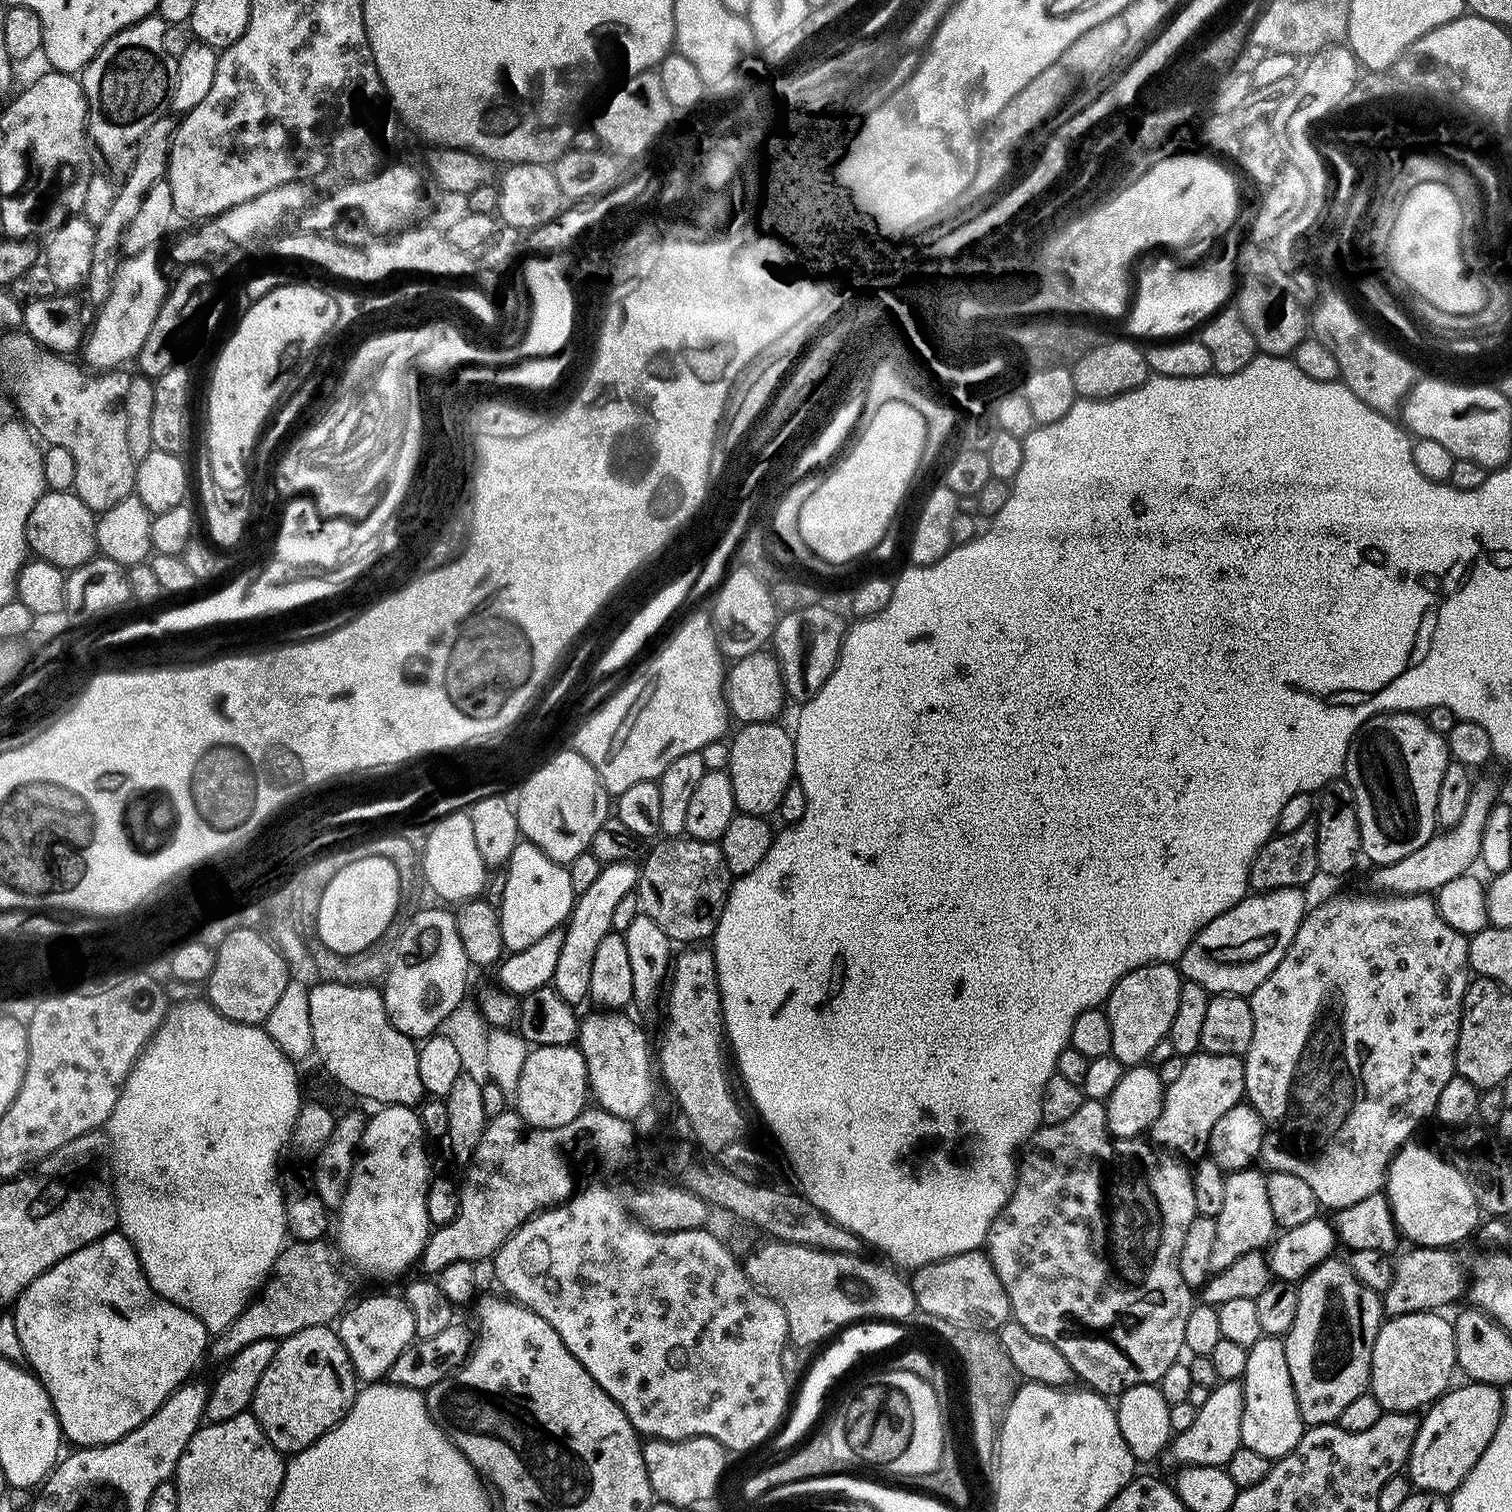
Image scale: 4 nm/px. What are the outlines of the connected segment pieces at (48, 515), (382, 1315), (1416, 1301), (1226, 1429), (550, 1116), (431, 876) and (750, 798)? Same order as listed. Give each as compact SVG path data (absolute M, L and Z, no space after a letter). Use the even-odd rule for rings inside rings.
M45 491L44 495L38 498L38 502L34 502L34 510L30 510L30 518L26 518L26 542L28 543L29 553L35 559L45 560L65 570L82 566L98 552L96 546L97 519L97 513L92 512L90 506L86 506L86 502L82 502L82 498L76 496L75 491Z
M368 1296L351 1305L339 1317L338 1331L342 1346L346 1346L346 1354L352 1363L352 1371L364 1382L380 1382L387 1377L390 1366L394 1364L398 1354L406 1350L412 1341L417 1339L414 1314L405 1297Z
M1452 1248L1411 1249L1394 1264L1390 1286L1382 1293L1382 1312L1385 1317L1401 1316L1411 1312L1435 1312L1444 1310L1447 1304L1455 1302L1466 1292L1466 1276L1464 1280L1464 1264L1455 1256Z
M1226 1380L1217 1383L1209 1391L1206 1403L1196 1410L1194 1422L1186 1430L1175 1433L1166 1449L1167 1459L1179 1466L1228 1465L1234 1450L1242 1446L1242 1410L1244 1409L1244 1385L1240 1380Z
M575 1043L562 1046L535 1045L529 1051L518 1078L515 1111L532 1128L561 1128L585 1112L590 1104L586 1060Z
M467 811L452 812L431 825L428 837L422 846L422 880L432 887L436 896L444 900L463 902L477 899L484 888L484 879L490 875L489 869L478 854L474 843L474 826L470 823Z
M767 720L737 727L736 737L730 740L727 774L734 786L734 802L740 812L765 818L779 809L786 786L794 783L796 774L796 742L780 722Z

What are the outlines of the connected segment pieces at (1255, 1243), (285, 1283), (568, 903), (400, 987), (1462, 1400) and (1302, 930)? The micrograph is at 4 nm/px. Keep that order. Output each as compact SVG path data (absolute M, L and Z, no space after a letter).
M1253 1166L1251 1168L1238 1168L1235 1169L1229 1175L1228 1182L1226 1184L1226 1203L1222 1205L1222 1210L1218 1213L1216 1217L1216 1225L1218 1226L1218 1235L1214 1238L1214 1262L1212 1263L1213 1269L1219 1270L1230 1266L1232 1262L1238 1262L1238 1258L1242 1258L1242 1254L1250 1254L1251 1252L1259 1252L1261 1250L1267 1249L1269 1245L1273 1243L1274 1237L1278 1232L1278 1225L1276 1219L1274 1218L1274 1210L1270 1208L1270 1186L1268 1185L1267 1175L1262 1171L1259 1172L1259 1167Z
M293 1239L286 1243L274 1262L270 1278L249 1300L242 1314L238 1314L226 1330L211 1337L210 1356L219 1362L227 1362L254 1342L279 1342L310 1326L331 1325L349 1307L348 1295L352 1292L352 1284L348 1279L353 1269L346 1263L339 1247L332 1245L331 1248L328 1243L327 1239Z
M521 842L514 846L506 865L508 877L498 901L502 942L509 953L524 951L551 931L559 929L572 914L577 893L570 886L567 867L551 860L538 846Z
M424 908L420 913L416 912L397 941L388 974L382 981L388 1021L402 1034L413 1038L427 1038L433 1035L443 1019L465 1003L464 991L468 988L468 970L470 963L466 951L463 950L462 938L458 938L455 915L444 908Z
M1464 1382L1461 1388L1449 1387L1439 1400L1428 1405L1419 1417L1420 1425L1414 1434L1414 1444L1410 1446L1406 1475L1409 1485L1422 1492L1439 1492L1451 1494L1470 1474L1470 1470L1478 1462L1478 1458L1490 1446L1490 1438L1498 1430L1498 1422L1504 1413L1504 1397L1501 1389L1494 1384L1477 1384Z
M1388 894L1380 899L1384 900L1328 900L1325 904L1318 905L1313 912L1311 909L1305 915L1303 922L1298 926L1298 930L1294 934L1294 938L1290 942L1290 946L1286 950L1282 962L1278 962L1278 966L1268 975L1266 982L1259 984L1250 993L1250 1003L1252 1013L1254 1014L1254 1038L1250 1038L1250 1050L1242 1057L1244 1061L1244 1095L1247 1103L1265 1122L1272 1123L1273 1120L1280 1127L1280 1132L1288 1139L1288 1148L1292 1151L1292 1161L1286 1164L1287 1171L1298 1174L1300 1178L1306 1178L1306 1182L1310 1182L1310 1188L1314 1190L1314 1194L1320 1199L1321 1205L1325 1209L1332 1208L1331 1210L1339 1210L1346 1206L1354 1206L1354 1202L1362 1202L1362 1198L1370 1198L1370 1194L1381 1191L1385 1187L1388 1179L1388 1169L1392 1167L1396 1153L1401 1151L1411 1141L1408 1139L1428 1119L1431 1121L1435 1117L1436 1110L1440 1106L1442 1090L1446 1090L1446 1082L1450 1082L1450 1078L1456 1070L1456 1043L1458 1042L1458 1030L1460 1029L1460 1012L1464 1008L1464 995L1468 989L1468 981L1470 979L1468 969L1468 936L1463 932L1451 928L1440 917L1440 911L1436 908L1436 901L1431 895L1397 896L1395 894Z

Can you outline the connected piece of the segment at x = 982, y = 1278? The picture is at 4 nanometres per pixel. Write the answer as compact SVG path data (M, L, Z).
M983 1249L963 1252L949 1259L938 1260L925 1264L913 1273L911 1279L912 1294L916 1300L917 1309L928 1312L931 1318L938 1317L960 1329L976 1329L999 1331L999 1328L1011 1319L1011 1308L1004 1283L997 1274L994 1261Z

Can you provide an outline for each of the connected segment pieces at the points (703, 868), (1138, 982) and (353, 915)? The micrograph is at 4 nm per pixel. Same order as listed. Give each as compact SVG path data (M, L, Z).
M664 838L652 848L652 853L639 865L638 881L639 911L649 916L667 934L673 942L704 942L711 937L718 926L718 918L728 901L728 891L732 889L733 877L726 866L726 858L722 858L719 843L710 840L694 840L691 838Z
M1175 963L1147 964L1141 968L1135 968L1127 972L1114 986L1114 990L1108 995L1106 1011L1110 1022L1110 1042L1112 1051L1110 1055L1118 1058L1125 1066L1140 1066L1148 1059L1148 1055L1167 1037L1170 1026L1174 1022L1174 1013L1178 1011L1178 994L1182 983L1182 973Z
M377 854L358 858L335 874L321 894L318 905L317 936L332 951L340 955L354 955L373 947L398 911L402 891L394 862Z

